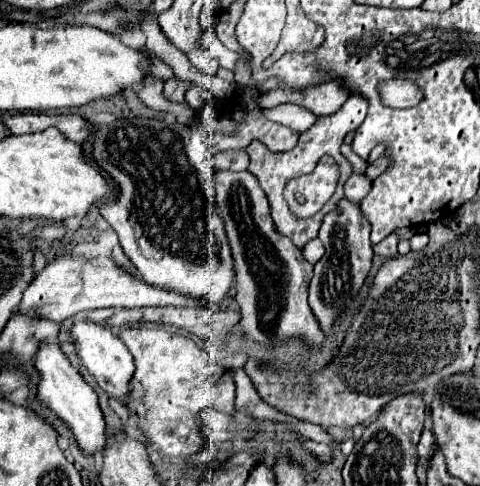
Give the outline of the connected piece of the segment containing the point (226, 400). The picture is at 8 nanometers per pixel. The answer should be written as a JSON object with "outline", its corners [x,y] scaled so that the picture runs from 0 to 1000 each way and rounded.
{"outline":[[[283,673],[250,681],[246,693],[275,726],[283,751],[271,784],[271,850],[283,858],[308,907],[325,912],[342,936],[400,940],[425,916],[413,850],[433,833],[475,854],[492,850],[483,772],[475,759],[446,751],[433,722],[392,693],[342,677]]]}

